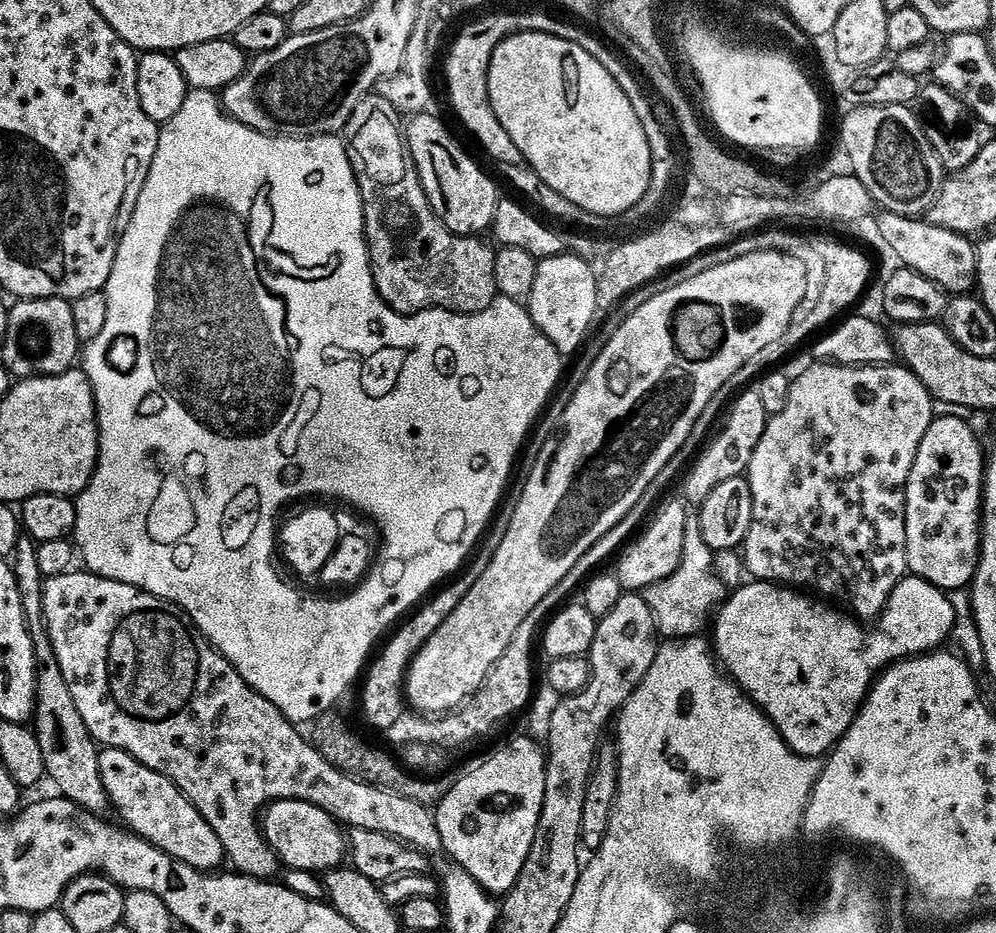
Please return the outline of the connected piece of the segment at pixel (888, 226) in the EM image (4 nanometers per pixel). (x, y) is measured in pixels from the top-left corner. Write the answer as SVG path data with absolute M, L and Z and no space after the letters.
M881 211L879 215L876 228L883 242L892 250L903 267L914 269L916 273L930 278L950 294L966 294L973 289L976 250L971 239L963 237L959 232L936 227L920 218L886 211Z

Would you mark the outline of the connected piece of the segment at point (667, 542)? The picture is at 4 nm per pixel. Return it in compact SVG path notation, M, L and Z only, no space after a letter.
M680 498L670 501L669 504L663 504L659 505L660 513L658 513L658 508L647 527L619 553L618 575L620 585L626 590L643 590L649 588L651 584L662 582L680 565L682 545L686 542L686 526L690 522L687 512L689 509L686 507L685 501Z

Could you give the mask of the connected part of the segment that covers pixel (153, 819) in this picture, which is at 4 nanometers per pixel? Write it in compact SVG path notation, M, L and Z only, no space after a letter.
M104 748L101 751L100 769L102 770L102 782L108 792L111 807L120 811L121 818L125 820L123 823L135 835L142 837L143 840L149 840L151 844L158 846L166 854L194 866L199 872L211 873L213 870L219 869L216 867L220 863L222 865L225 863L226 853L222 842L218 842L218 834L214 834L214 830L210 830L206 818L202 818L199 810L180 793L179 788L168 777L150 770L145 764L138 762L130 754L126 754L117 748Z

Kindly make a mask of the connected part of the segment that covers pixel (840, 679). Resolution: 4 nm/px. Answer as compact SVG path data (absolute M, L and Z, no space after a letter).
M911 574L892 591L888 607L871 626L865 626L831 603L811 598L816 599L788 586L749 582L743 588L735 589L720 605L711 625L710 640L723 671L736 681L760 711L767 714L768 721L780 731L780 737L792 751L800 756L820 758L831 753L850 730L876 677L889 664L907 660L910 656L923 656L943 645L940 643L956 624L956 608L941 589Z

